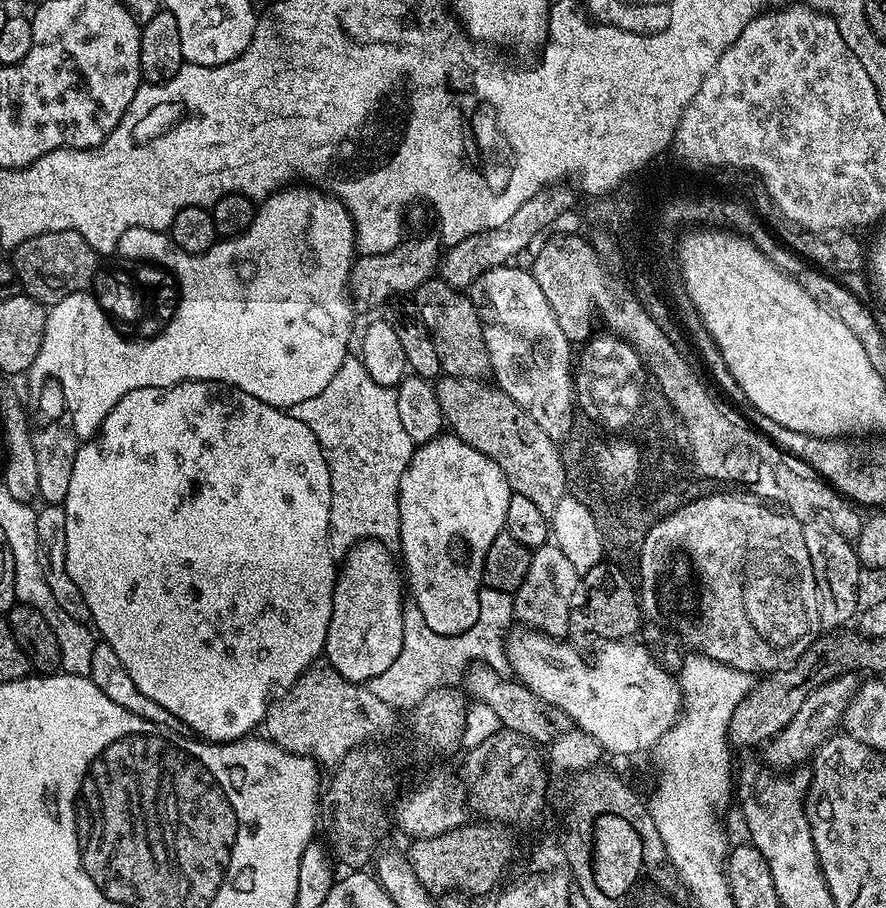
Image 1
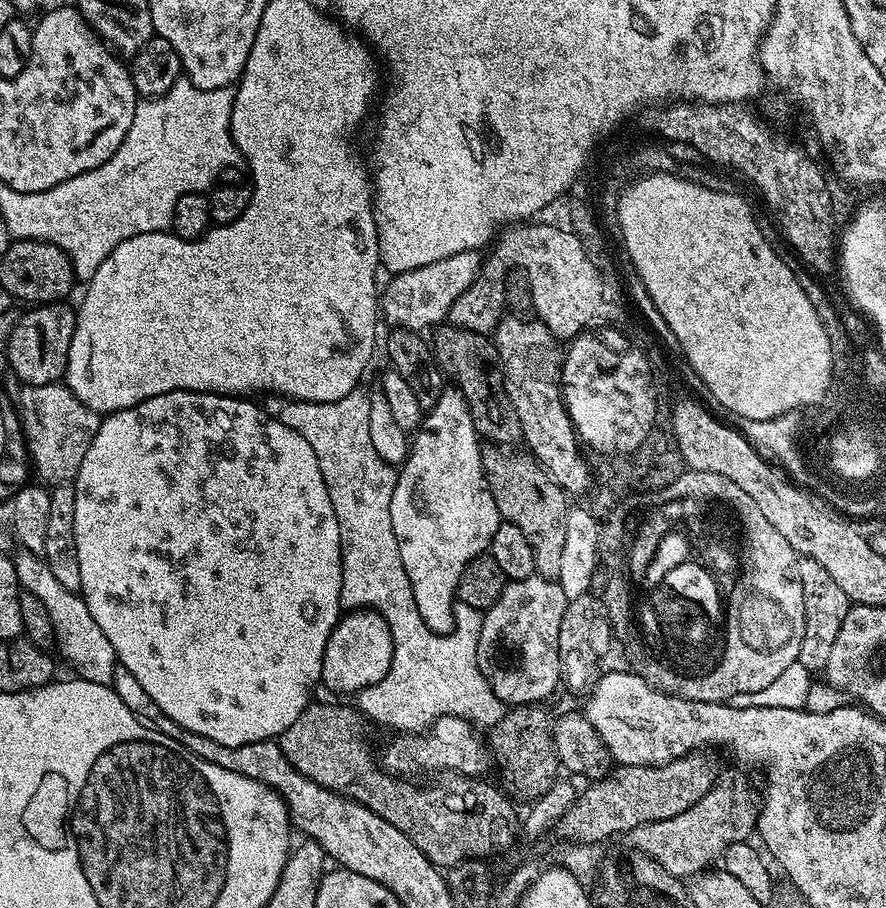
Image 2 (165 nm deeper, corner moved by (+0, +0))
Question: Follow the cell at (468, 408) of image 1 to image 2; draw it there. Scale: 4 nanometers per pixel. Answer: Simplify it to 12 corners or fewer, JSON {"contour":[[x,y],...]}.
{"contour":[[481,451],[501,521],[518,526],[536,572],[562,570],[570,502],[533,455]]}

